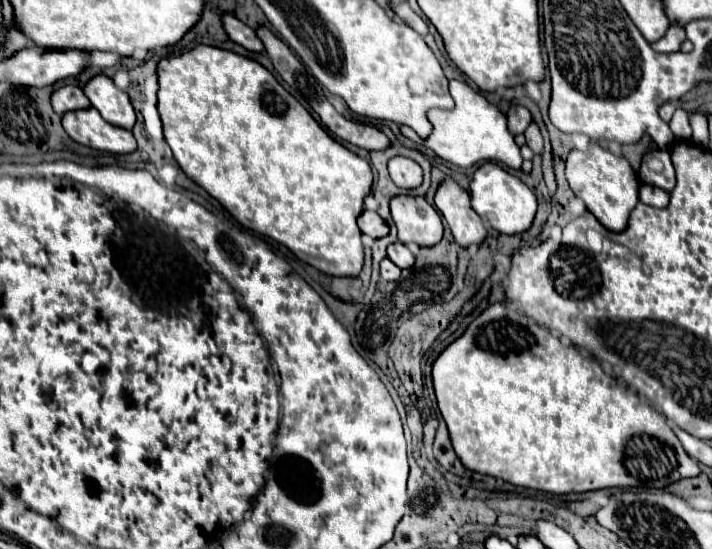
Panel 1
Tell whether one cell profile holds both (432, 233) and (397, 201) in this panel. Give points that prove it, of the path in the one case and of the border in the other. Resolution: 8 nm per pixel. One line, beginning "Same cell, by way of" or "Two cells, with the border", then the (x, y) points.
Same cell, by way of (397, 203)

